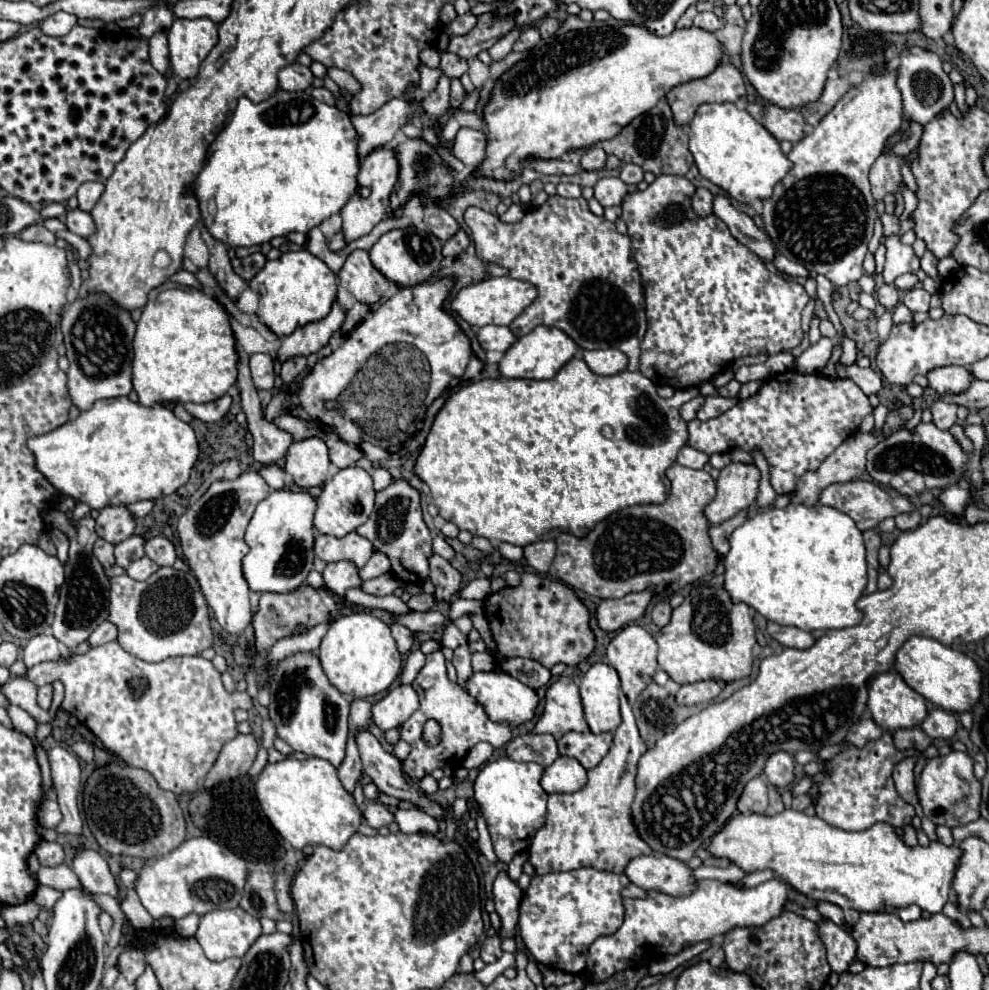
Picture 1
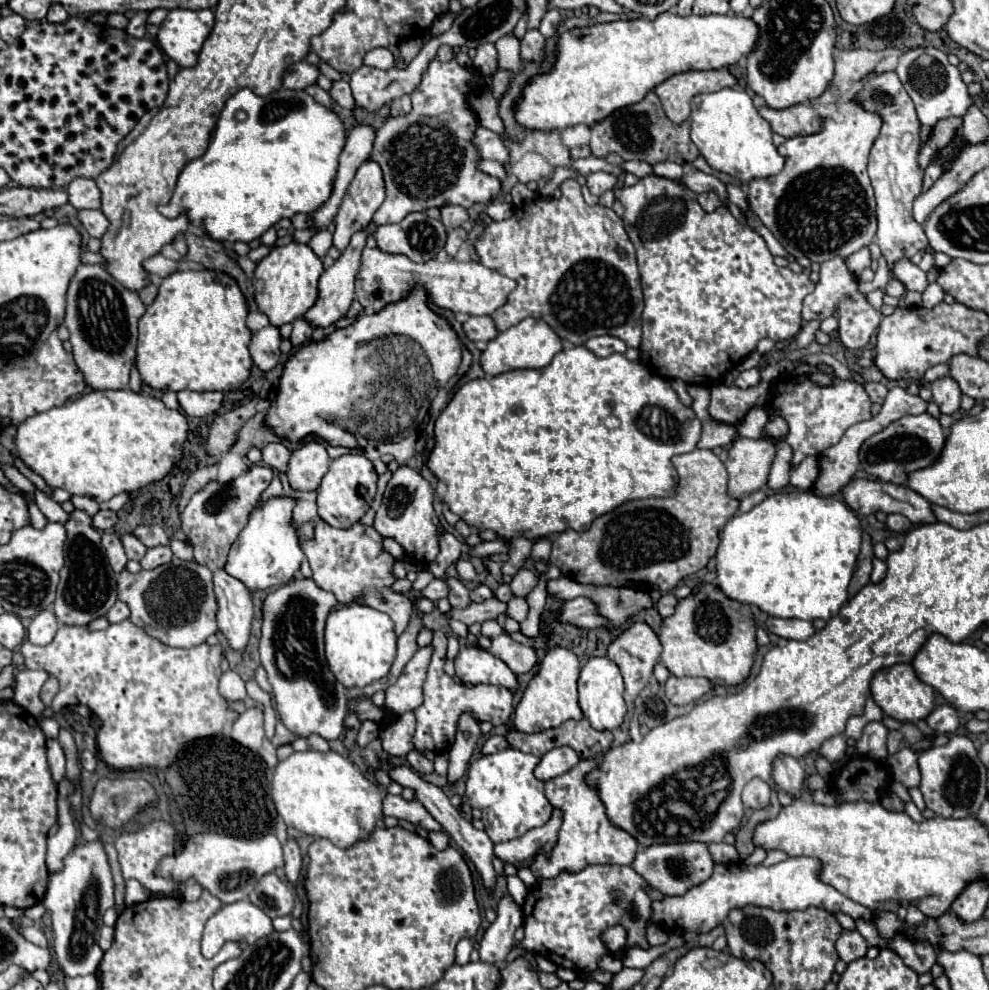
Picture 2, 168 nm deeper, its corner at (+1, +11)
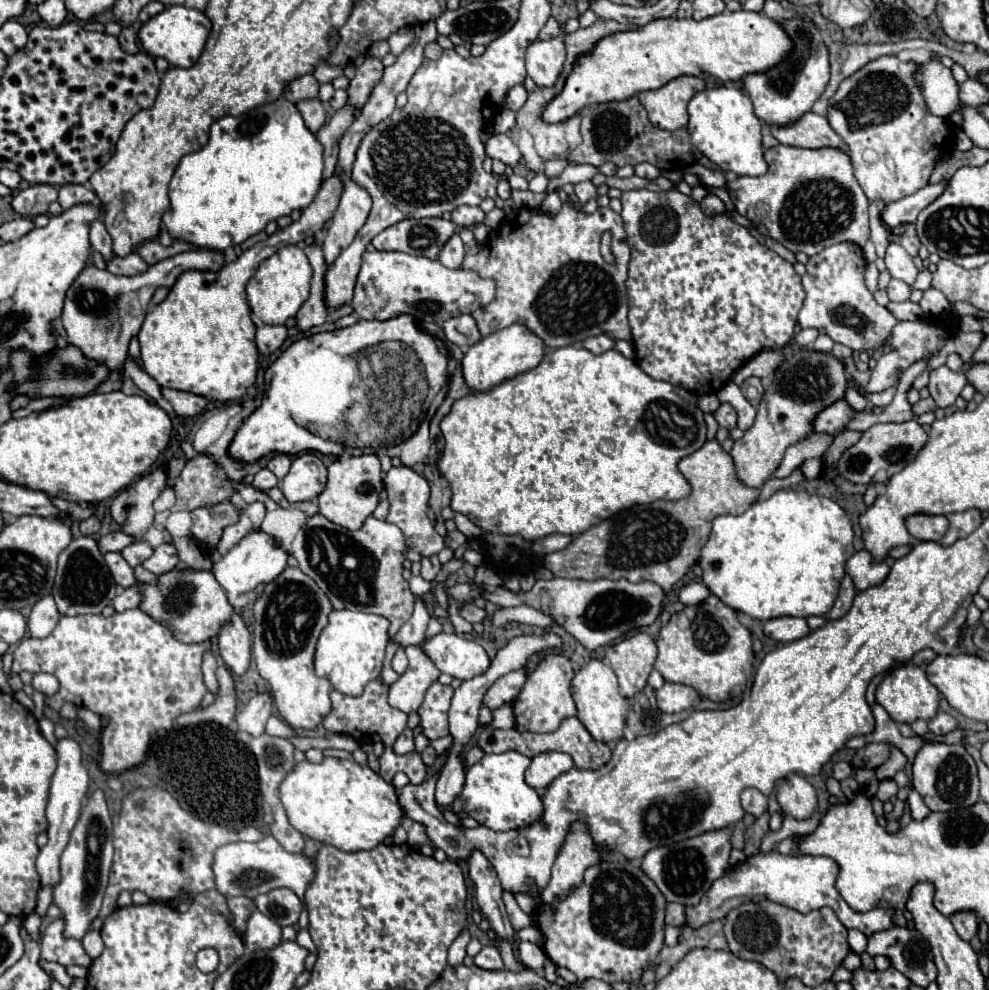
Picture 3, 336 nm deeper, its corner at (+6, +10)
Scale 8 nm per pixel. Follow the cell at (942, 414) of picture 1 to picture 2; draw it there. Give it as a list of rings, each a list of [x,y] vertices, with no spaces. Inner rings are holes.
[[[942,377],[942,379],[936,379],[934,383],[930,383],[930,389],[932,389],[932,401],[940,407],[940,413],[944,415],[952,415],[960,409],[960,389],[958,385],[950,379],[950,377]]]

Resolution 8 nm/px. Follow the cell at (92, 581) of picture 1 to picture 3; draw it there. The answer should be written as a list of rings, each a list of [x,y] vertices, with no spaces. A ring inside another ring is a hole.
[[[81,536],[73,540],[59,556],[53,598],[57,608],[63,616],[77,616],[77,614],[101,614],[105,606],[109,606],[115,598],[115,582],[105,566],[103,554],[97,548],[97,542],[91,536]]]

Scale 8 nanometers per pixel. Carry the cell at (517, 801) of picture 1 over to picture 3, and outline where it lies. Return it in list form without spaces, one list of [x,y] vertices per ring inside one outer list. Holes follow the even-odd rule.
[[[519,752],[485,754],[465,774],[465,786],[459,796],[459,800],[465,804],[465,812],[479,824],[497,832],[519,830],[537,822],[543,814],[543,804],[539,794],[523,780],[529,764],[531,760]]]

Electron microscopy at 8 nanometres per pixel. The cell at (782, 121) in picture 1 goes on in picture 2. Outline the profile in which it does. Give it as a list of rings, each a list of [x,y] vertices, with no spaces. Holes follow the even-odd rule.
[[[806,103],[792,105],[786,109],[770,109],[768,105],[762,105],[758,113],[772,125],[772,131],[782,137],[810,135],[820,129],[818,115]]]

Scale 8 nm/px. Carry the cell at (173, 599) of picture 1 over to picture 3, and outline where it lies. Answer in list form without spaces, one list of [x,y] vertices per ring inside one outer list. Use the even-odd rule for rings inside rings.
[[[171,570],[159,576],[159,586],[141,584],[141,590],[143,590],[141,610],[145,610],[157,622],[169,626],[175,638],[187,644],[205,642],[217,636],[221,628],[227,626],[231,616],[235,614],[233,606],[229,606],[227,602],[225,590],[221,590],[213,574],[205,570],[189,570],[189,572]]]

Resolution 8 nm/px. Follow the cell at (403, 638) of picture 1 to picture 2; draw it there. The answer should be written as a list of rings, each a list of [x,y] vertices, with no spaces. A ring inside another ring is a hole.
[[[318,521],[316,529],[314,529],[314,539],[312,541],[302,539],[302,549],[304,549],[304,553],[306,553],[308,561],[310,561],[310,567],[312,567],[312,573],[314,573],[312,579],[314,579],[314,583],[318,587],[322,587],[326,591],[332,591],[340,603],[348,603],[348,601],[352,601],[356,597],[364,597],[364,605],[370,605],[376,611],[386,613],[394,621],[396,635],[404,633],[404,629],[410,623],[410,615],[414,611],[414,605],[412,605],[412,601],[408,597],[404,597],[400,593],[394,593],[390,589],[390,583],[394,581],[394,577],[390,575],[394,559],[388,553],[382,551],[382,535],[374,527],[354,523],[350,529],[336,529],[336,527],[330,527],[326,521]]]

